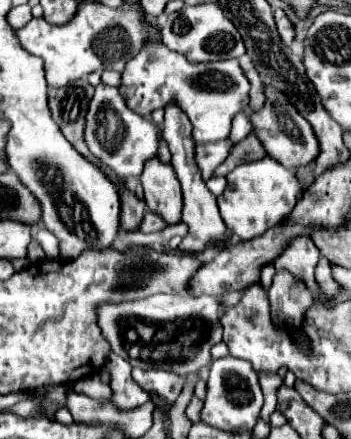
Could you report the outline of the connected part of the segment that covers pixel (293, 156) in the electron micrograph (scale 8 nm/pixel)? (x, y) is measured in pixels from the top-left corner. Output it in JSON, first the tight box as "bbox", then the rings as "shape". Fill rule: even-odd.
{"bbox":[250,83,320,169],"shape":[[[270,83],[266,85],[264,109],[250,113],[250,121],[254,125],[254,133],[264,143],[266,153],[270,157],[274,157],[276,161],[280,161],[284,167],[300,169],[300,167],[306,167],[308,163],[316,161],[316,151],[320,149],[320,147],[316,147],[316,133],[312,133],[310,123],[300,113],[296,113],[294,105],[284,95],[280,95],[280,91],[276,91]]]}

